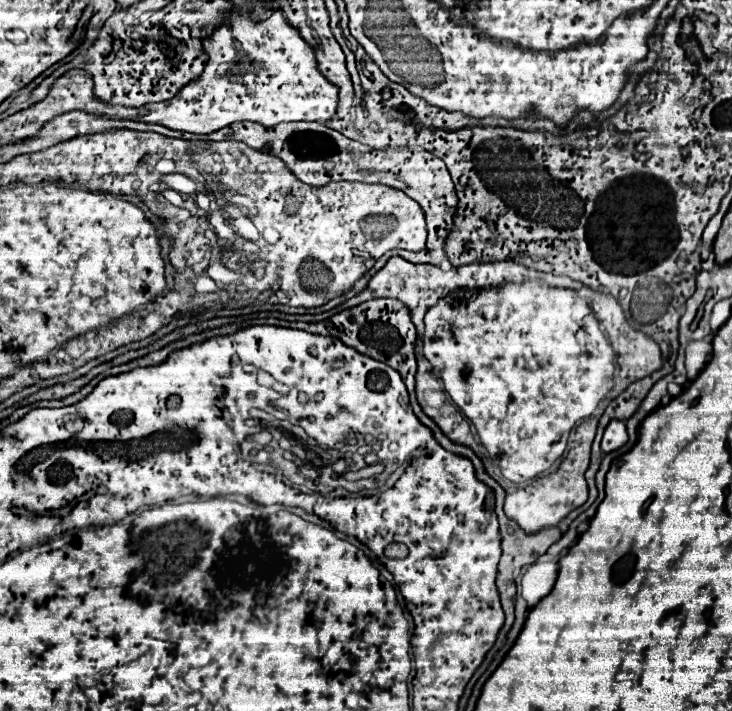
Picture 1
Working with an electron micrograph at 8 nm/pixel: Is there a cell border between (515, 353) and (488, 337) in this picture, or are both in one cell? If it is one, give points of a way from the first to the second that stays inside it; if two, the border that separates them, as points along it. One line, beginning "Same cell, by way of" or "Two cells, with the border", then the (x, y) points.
Same cell, by way of (501, 339)

